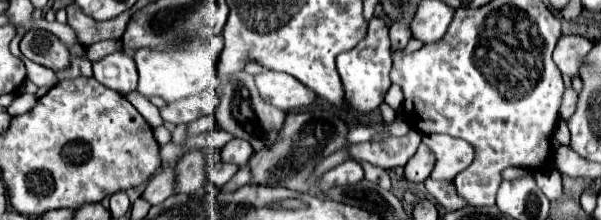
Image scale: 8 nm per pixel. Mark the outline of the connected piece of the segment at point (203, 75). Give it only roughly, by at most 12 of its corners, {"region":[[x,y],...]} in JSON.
{"region":[[222,36],[138,50],[138,92],[176,102],[216,84]]}

